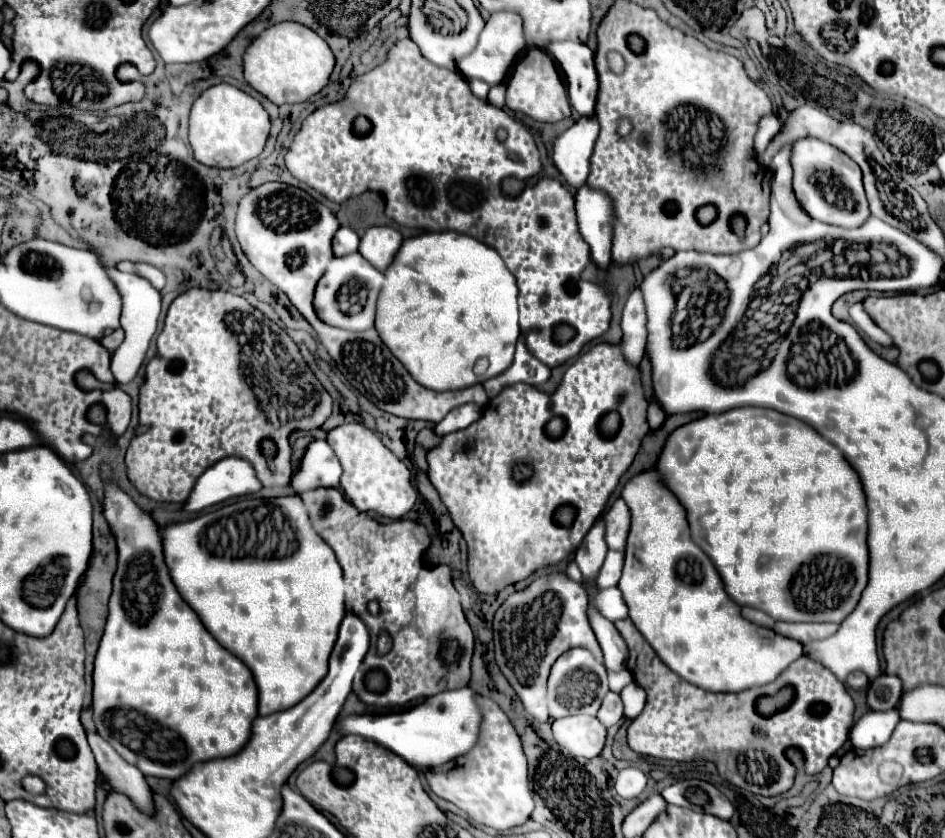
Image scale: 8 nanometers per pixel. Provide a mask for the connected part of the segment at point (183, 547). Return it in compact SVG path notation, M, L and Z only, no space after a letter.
M299 495L279 497L277 507L289 519L293 531L297 531L299 549L291 557L283 559L229 559L223 553L229 553L231 537L227 533L229 507L221 507L211 513L203 513L197 519L171 523L159 527L165 563L169 567L171 579L181 593L181 597L189 603L189 607L199 615L209 633L233 655L237 655L255 675L259 687L259 715L269 715L277 711L285 711L303 697L307 697L325 677L327 661L337 641L337 629L345 615L343 605L343 573L335 559L333 549L317 535L307 517L307 509Z

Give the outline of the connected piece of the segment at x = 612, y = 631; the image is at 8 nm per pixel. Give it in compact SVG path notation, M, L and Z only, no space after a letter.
M589 607L589 621L595 631L595 637L603 649L603 663L609 671L621 671L625 669L627 659L627 645L623 637L617 633L615 625L599 615L597 609Z

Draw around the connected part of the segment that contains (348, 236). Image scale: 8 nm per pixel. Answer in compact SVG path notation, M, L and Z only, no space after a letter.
M341 227L333 239L333 253L337 257L349 255L349 253L357 251L357 245L359 245L359 235L349 227Z

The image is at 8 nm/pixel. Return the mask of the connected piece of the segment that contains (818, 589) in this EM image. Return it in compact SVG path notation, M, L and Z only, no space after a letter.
M739 407L719 415L705 415L697 421L691 421L675 429L669 435L667 445L663 447L663 453L657 461L657 469L665 485L679 497L681 505L687 509L693 541L709 555L709 559L713 561L715 569L719 571L725 583L725 591L735 603L761 609L775 621L813 621L813 623L841 623L857 607L861 593L867 585L867 569L869 569L867 503L863 485L859 481L857 471L845 461L843 453L825 437L821 437L811 425L793 419L789 415L783 415L775 409L763 409L763 407Z

